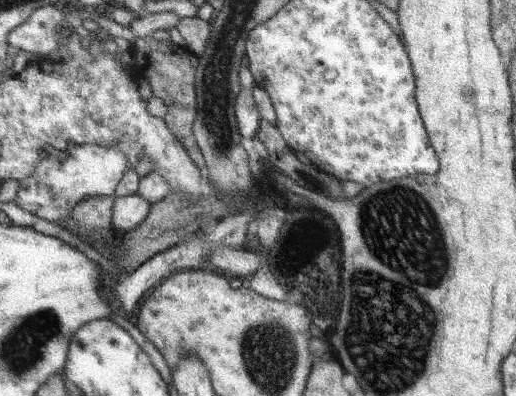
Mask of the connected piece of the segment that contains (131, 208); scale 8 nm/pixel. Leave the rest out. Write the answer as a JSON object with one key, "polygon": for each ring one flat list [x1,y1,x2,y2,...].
{"polygon":[[139,194,115,197,112,212,113,233,134,229,147,218,151,205,152,202]]}

